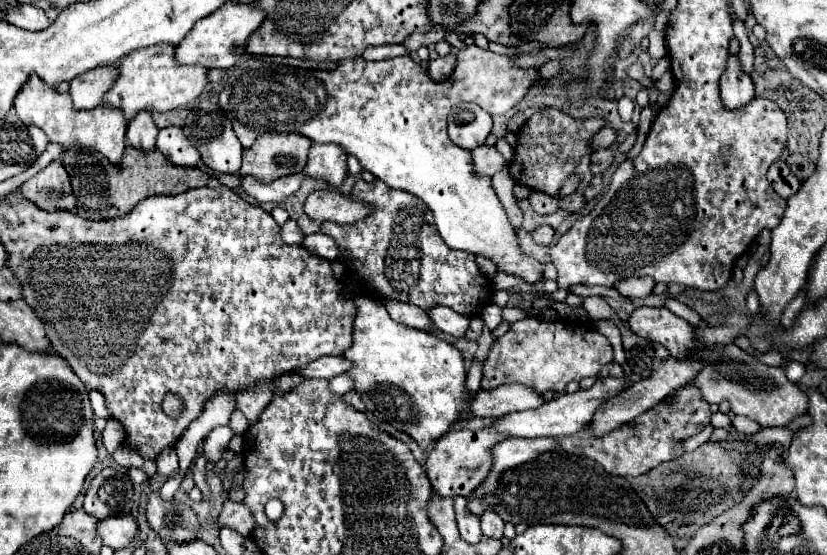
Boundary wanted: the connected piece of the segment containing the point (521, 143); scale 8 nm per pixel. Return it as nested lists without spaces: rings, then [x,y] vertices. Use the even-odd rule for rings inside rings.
[[[546,107],[536,111],[526,125],[518,131],[518,143],[514,147],[514,159],[510,163],[510,173],[512,177],[530,187],[530,189],[538,189],[546,195],[552,195],[560,201],[560,209],[566,211],[574,211],[578,207],[578,213],[584,209],[586,201],[584,201],[584,189],[588,187],[592,173],[590,173],[590,155],[592,155],[592,137],[606,125],[606,119],[602,117],[592,117],[592,119],[572,119],[570,115]],[[572,173],[580,173],[582,175],[582,183],[578,187],[578,191],[574,195],[568,197],[560,197],[558,191],[564,183],[564,179]]]

